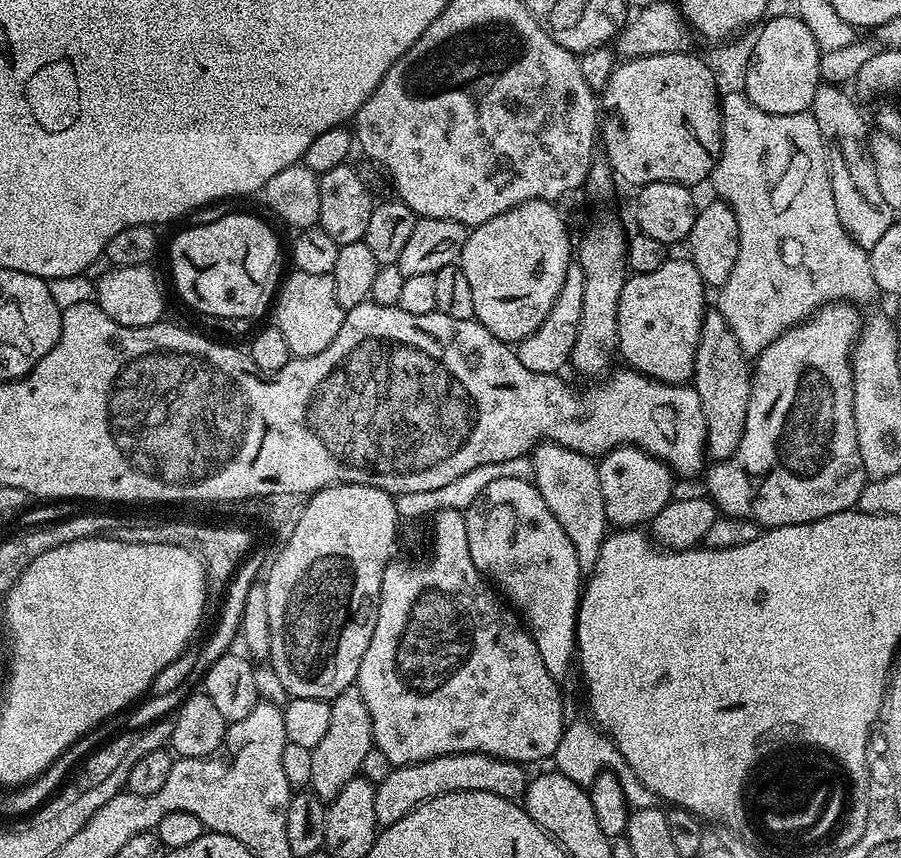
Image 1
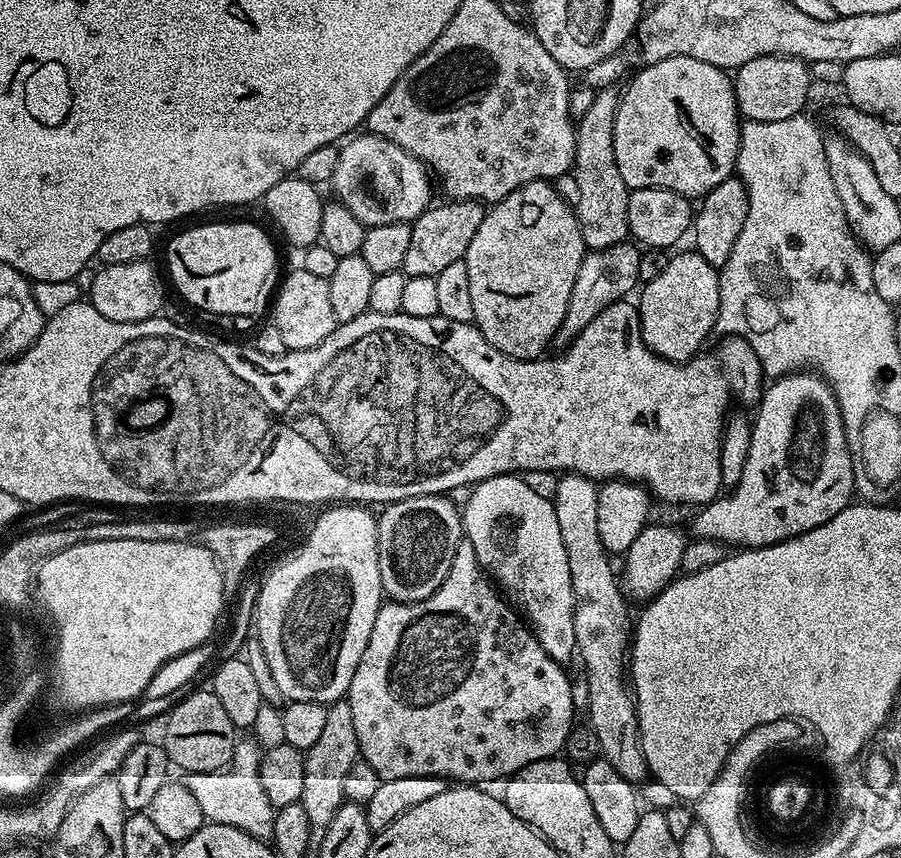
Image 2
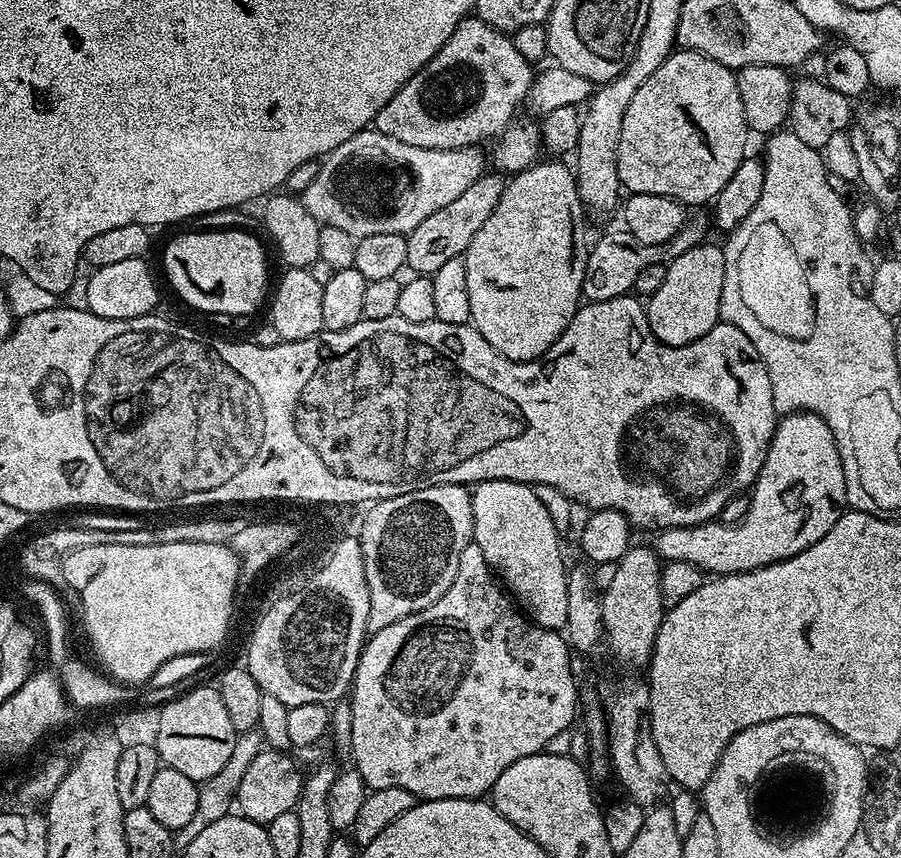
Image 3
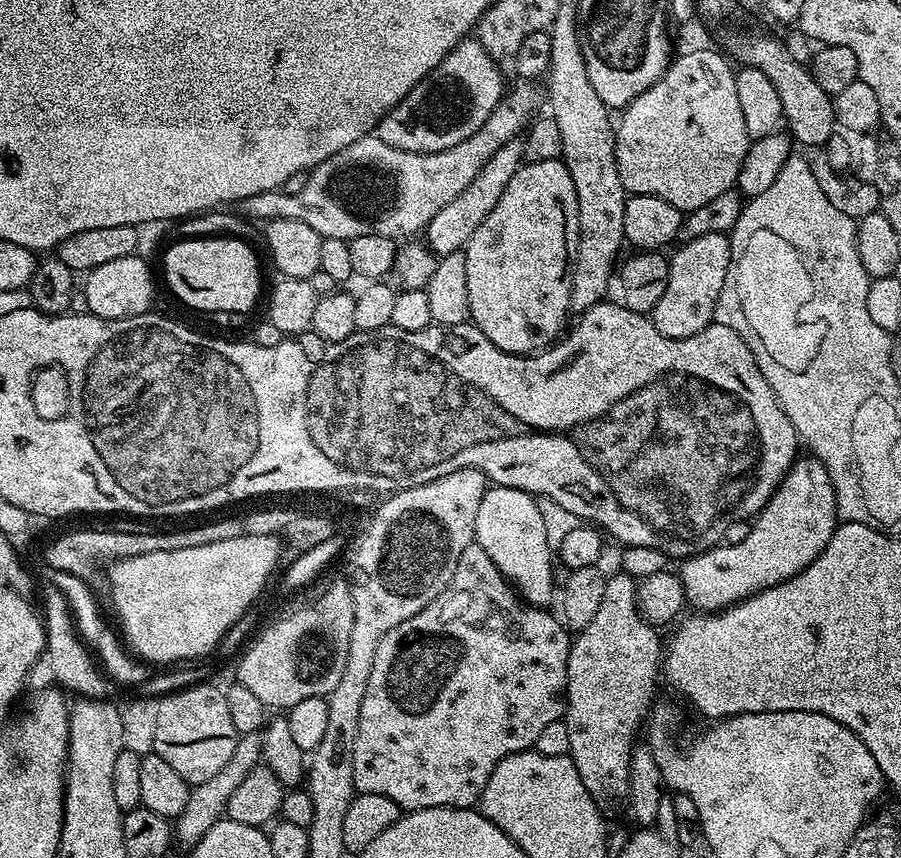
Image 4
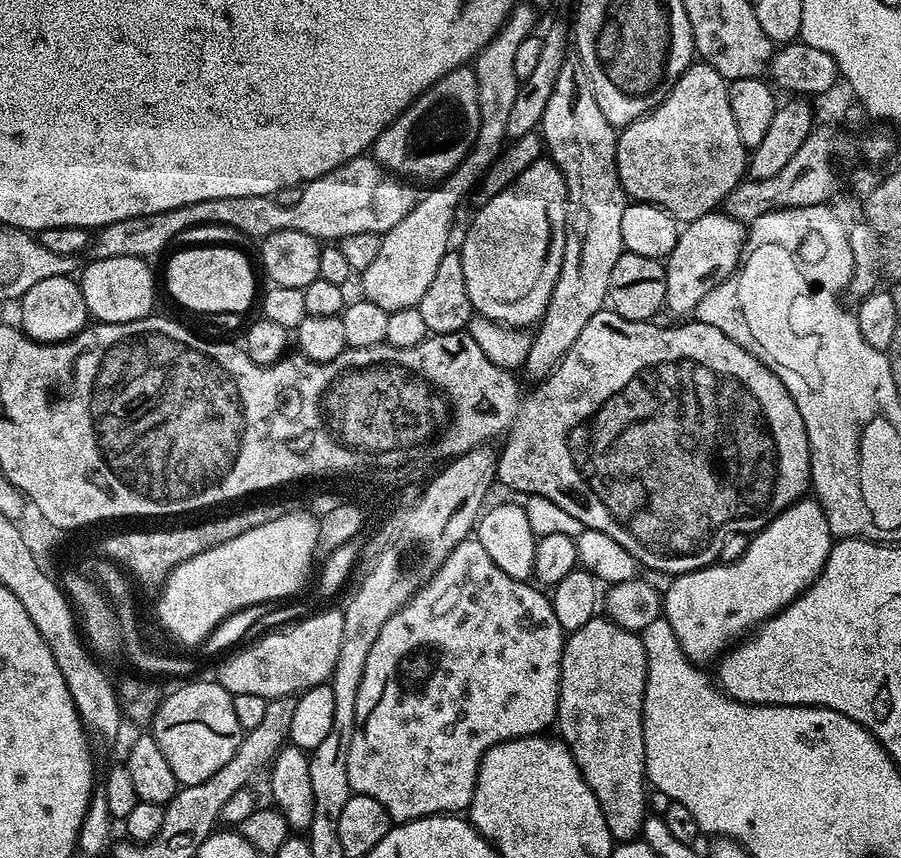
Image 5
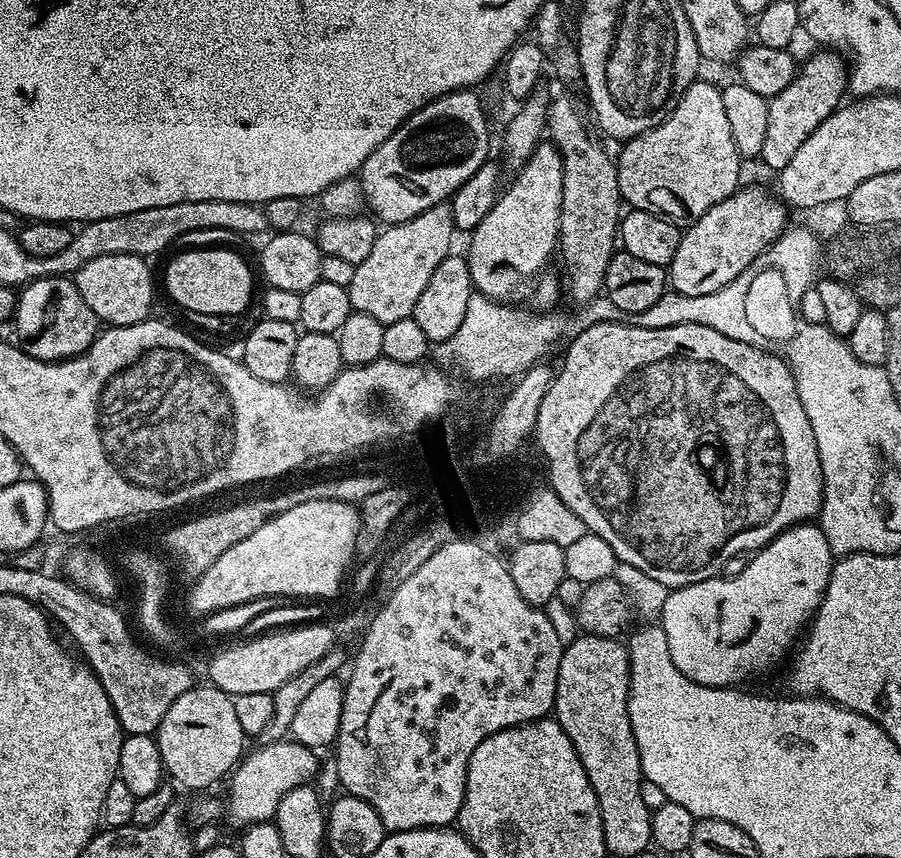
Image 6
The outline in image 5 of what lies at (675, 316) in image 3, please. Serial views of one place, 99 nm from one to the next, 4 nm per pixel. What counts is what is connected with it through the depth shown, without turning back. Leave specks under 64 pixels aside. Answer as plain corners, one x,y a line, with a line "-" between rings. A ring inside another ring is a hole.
722,210
708,212
702,218
687,221
680,229
680,237
674,246
674,250
666,257
664,269
666,270
666,298
664,299
667,311
672,311
674,315
680,316
676,318
688,318
693,315
698,306
698,302
702,302
702,298
706,294
710,294
710,290
714,290
714,286
724,283
726,280
732,279
741,259
742,253
746,248
746,228
739,220
730,218

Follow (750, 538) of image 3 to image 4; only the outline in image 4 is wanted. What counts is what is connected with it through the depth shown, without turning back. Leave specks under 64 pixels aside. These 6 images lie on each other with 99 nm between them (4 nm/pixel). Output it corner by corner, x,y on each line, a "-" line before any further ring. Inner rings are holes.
815,458
797,459
792,469
784,475
784,481
777,488
776,493
766,502
766,506
751,521
752,529
742,542
733,544
721,543
714,548
708,548
697,556
689,556
679,561
678,575
684,587
685,598
693,609
711,614
719,612
721,608
727,608
729,604
737,604
747,596
753,596
783,580
789,580
797,576
830,542
834,530
838,527
836,515
836,499
834,498
834,486
830,482
830,474
826,474
826,466

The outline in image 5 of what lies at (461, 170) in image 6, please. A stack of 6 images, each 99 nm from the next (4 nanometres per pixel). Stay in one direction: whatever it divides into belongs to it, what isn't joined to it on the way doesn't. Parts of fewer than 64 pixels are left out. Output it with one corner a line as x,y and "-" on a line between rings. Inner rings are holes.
471,67
450,70
430,86
372,145
371,155
387,171
409,181
443,181
466,158
478,134
478,82

